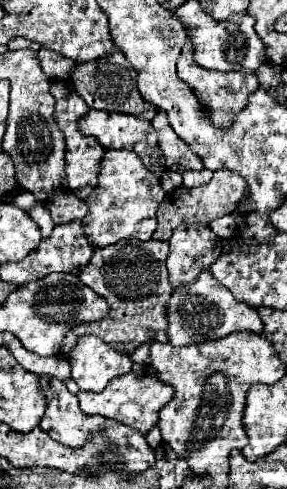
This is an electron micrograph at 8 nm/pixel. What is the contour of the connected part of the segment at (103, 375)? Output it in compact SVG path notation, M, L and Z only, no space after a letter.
M81 336L67 356L71 376L81 390L101 392L115 376L131 372L133 360L95 336Z

